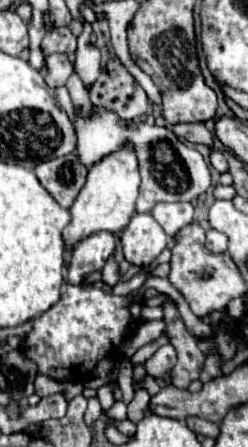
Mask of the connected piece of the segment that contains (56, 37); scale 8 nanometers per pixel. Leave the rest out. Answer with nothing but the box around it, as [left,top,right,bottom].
[42,27,76,63]

